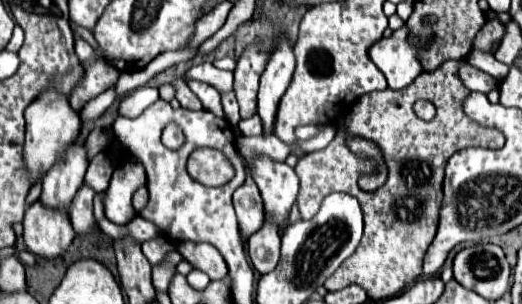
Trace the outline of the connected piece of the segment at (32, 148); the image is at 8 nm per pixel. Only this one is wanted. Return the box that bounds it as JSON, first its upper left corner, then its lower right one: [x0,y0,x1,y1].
[25,89,81,183]

